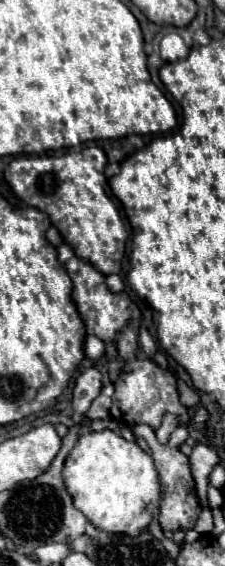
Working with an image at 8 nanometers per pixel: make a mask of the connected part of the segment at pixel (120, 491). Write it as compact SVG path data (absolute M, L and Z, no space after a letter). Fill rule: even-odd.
M85 431L65 459L63 479L75 507L97 527L111 533L139 535L159 511L159 477L153 459L135 443L105 431Z

